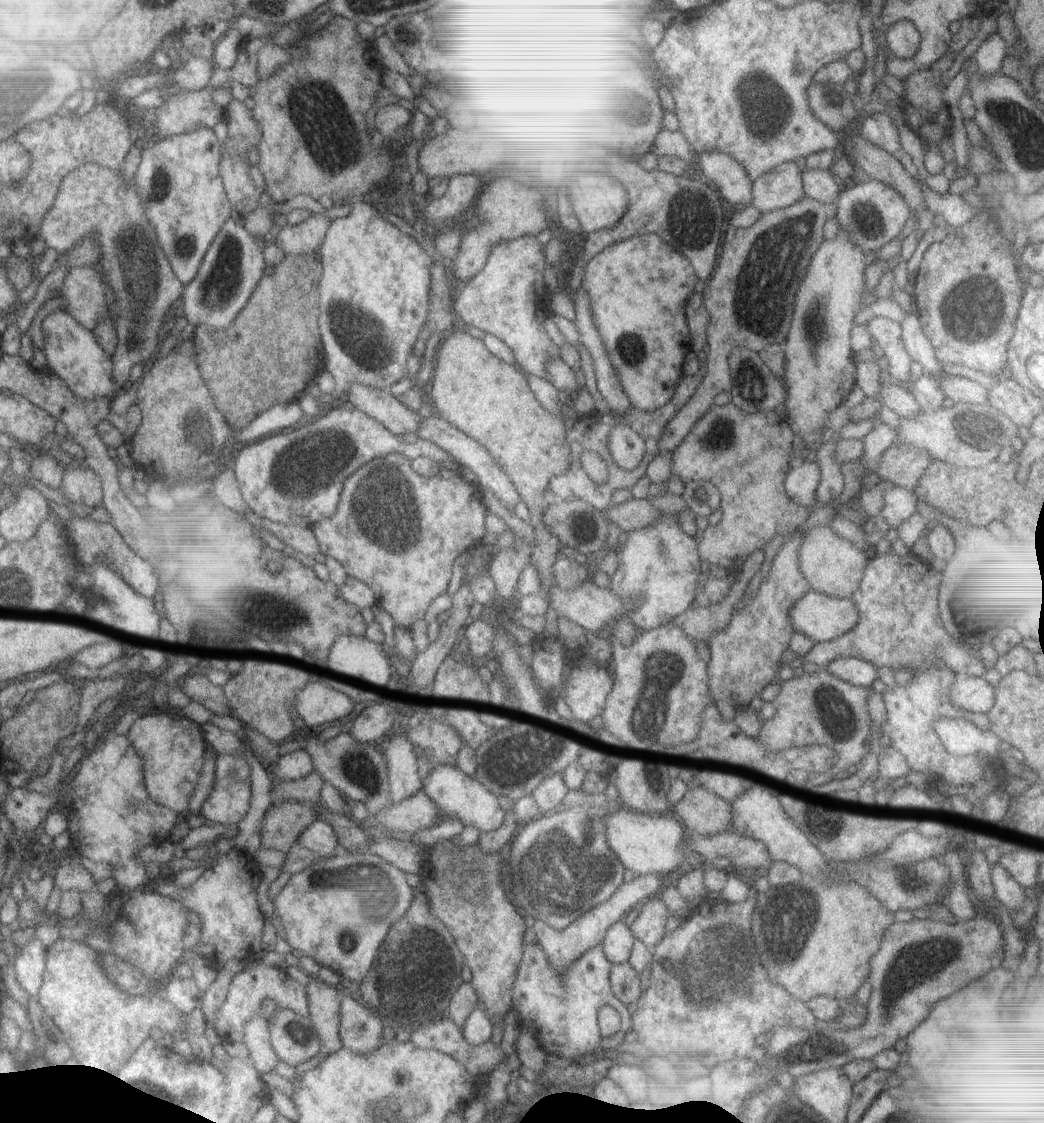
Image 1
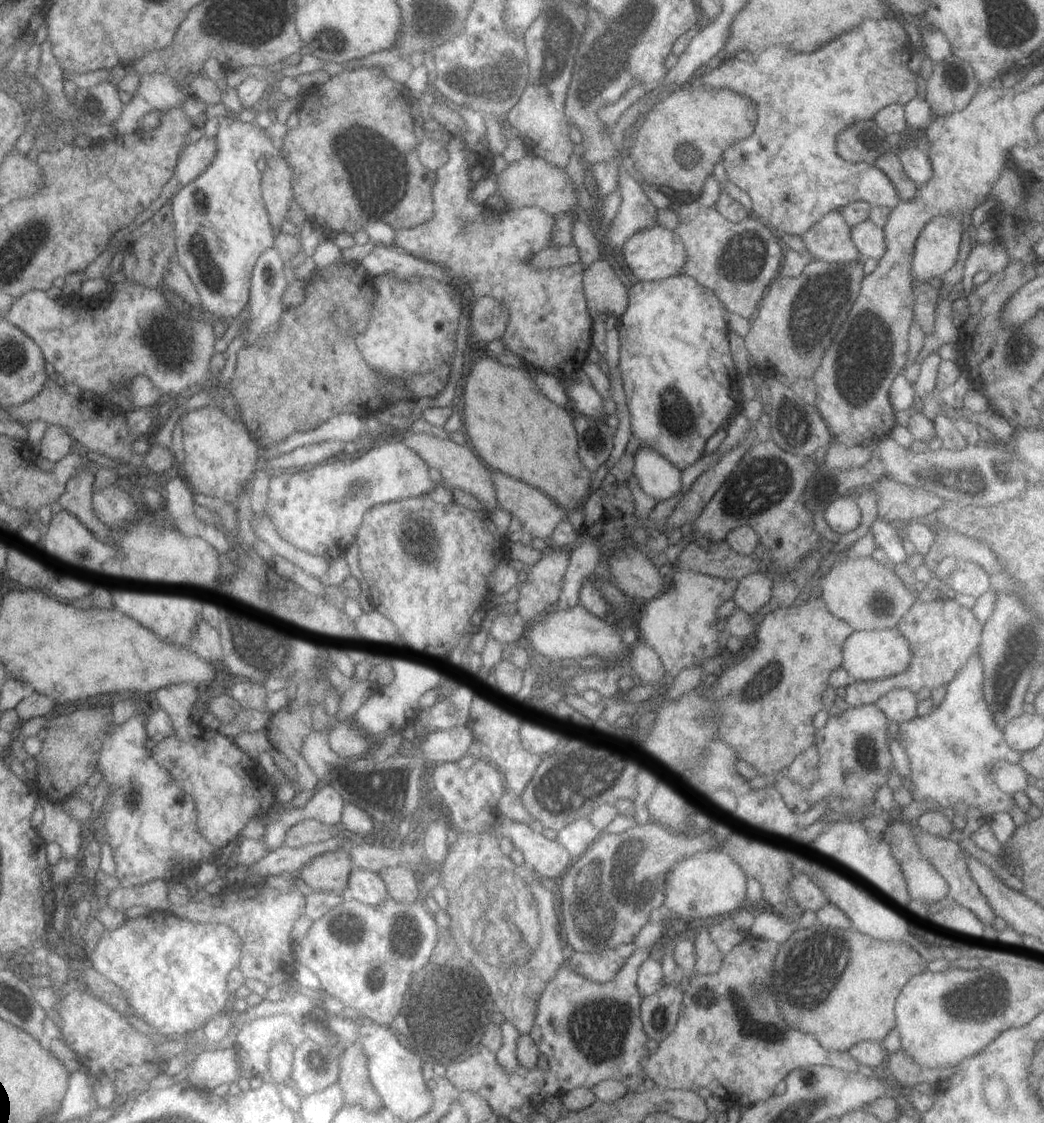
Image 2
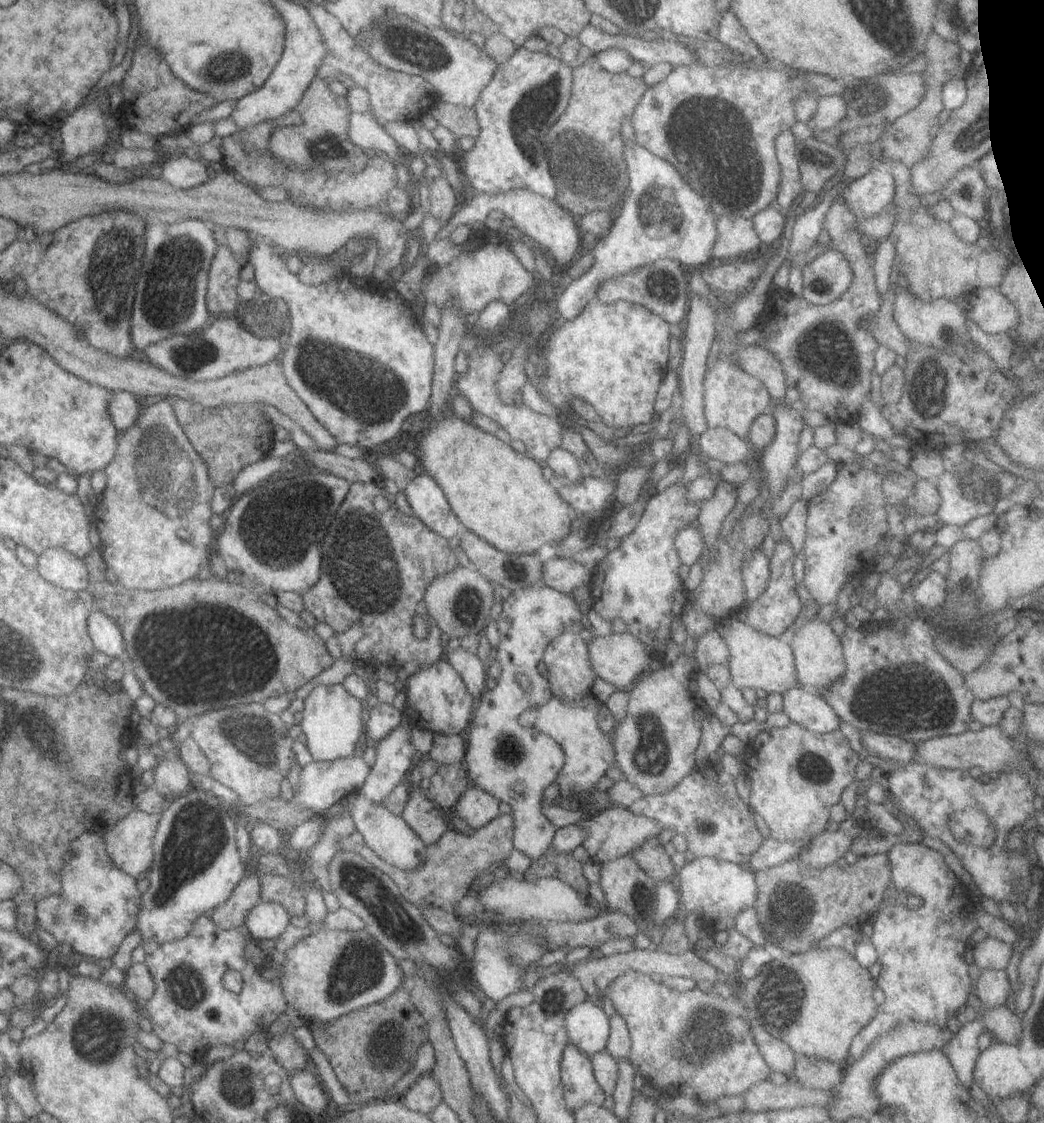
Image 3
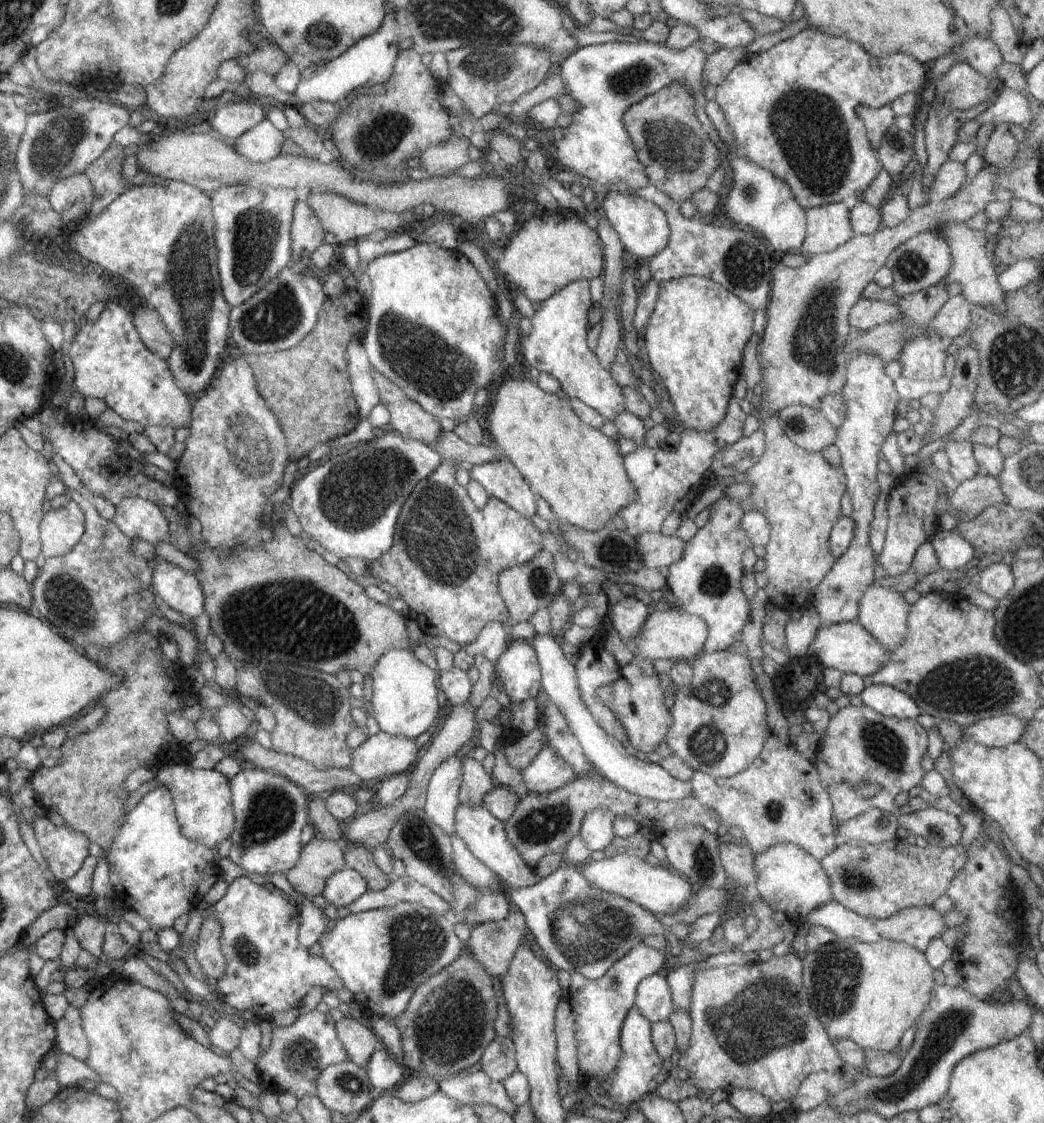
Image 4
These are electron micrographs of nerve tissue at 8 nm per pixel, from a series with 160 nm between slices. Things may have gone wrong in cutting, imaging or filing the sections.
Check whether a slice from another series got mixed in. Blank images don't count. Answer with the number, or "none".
none

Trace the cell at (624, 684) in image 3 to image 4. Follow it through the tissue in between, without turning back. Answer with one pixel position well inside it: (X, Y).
(674, 635)

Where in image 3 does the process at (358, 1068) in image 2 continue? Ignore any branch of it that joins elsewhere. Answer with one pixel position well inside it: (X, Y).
(292, 1054)

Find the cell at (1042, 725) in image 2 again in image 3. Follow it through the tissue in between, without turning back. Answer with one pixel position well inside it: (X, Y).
(895, 749)

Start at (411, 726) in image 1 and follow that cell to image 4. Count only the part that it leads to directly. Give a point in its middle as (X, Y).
(476, 783)

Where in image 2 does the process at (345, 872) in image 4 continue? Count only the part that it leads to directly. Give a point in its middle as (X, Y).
(364, 886)

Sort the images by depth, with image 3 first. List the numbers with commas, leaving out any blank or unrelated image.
3, 4, 1, 2

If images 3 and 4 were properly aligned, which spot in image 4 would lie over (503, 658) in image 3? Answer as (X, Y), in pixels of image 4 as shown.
(581, 635)

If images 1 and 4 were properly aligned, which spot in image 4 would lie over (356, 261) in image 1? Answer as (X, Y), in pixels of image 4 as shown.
(405, 291)

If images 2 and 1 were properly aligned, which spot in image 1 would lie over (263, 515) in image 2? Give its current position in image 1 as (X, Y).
(221, 480)

